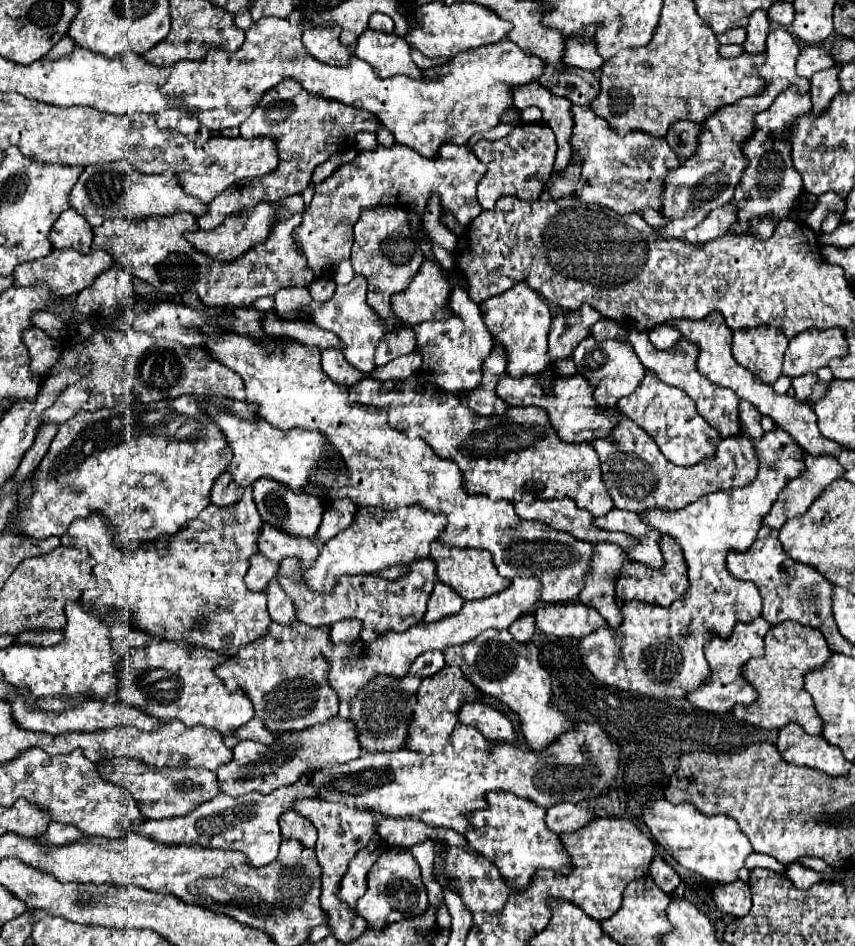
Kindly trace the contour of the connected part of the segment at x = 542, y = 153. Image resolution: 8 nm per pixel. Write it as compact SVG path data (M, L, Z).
M521 123L503 139L477 141L477 145L473 147L473 153L477 155L477 159L481 159L481 163L487 165L487 173L481 177L477 185L479 205L483 209L491 209L495 201L505 195L513 195L525 201L539 199L541 191L551 179L555 151L557 151L555 135L551 127L545 123Z

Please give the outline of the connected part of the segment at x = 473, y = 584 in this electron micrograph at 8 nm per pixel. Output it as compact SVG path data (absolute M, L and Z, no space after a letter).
M433 541L431 543L431 555L429 555L435 563L435 575L441 583L453 587L459 597L463 601L469 601L469 599L483 599L485 595L493 595L497 591L503 591L503 587L507 585L509 587L509 579L501 577L493 565L493 559L489 555L489 551L485 549L473 549L473 547L467 547L467 549L453 549L453 547L443 547L441 543Z

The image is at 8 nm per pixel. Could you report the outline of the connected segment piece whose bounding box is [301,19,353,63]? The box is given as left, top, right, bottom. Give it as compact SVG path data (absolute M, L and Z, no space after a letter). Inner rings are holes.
M301 21L302 41L305 49L325 63L349 63L353 57L347 47L339 45L339 31L333 27L309 27L307 21Z

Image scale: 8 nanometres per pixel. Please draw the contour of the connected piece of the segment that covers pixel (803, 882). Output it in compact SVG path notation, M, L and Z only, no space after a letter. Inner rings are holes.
M789 863L785 867L785 875L793 881L795 887L799 889L809 889L811 885L815 885L819 881L819 873L815 869L807 869L799 863Z

